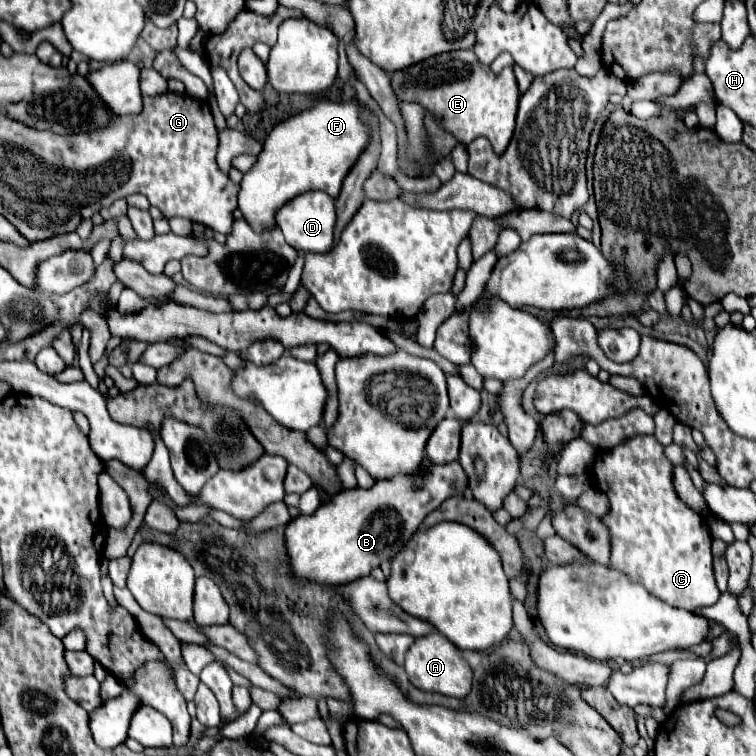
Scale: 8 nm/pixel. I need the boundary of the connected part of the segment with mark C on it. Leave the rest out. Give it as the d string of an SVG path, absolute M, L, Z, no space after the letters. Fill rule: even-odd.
M636 434L612 450L600 452L592 464L592 484L610 500L602 522L610 532L614 570L642 584L662 602L698 610L720 598L712 566L712 536L706 520L678 500L674 492L674 464L664 456L656 436Z

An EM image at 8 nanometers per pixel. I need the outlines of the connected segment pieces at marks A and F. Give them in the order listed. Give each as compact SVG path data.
M440 632L416 638L414 644L410 646L410 650L406 652L404 668L406 668L410 684L420 690L438 692L438 694L446 694L446 696L454 696L454 698L466 698L470 694L472 668L464 660L462 652L454 644L450 644L450 640L446 640Z
M318 102L310 110L276 124L254 166L240 182L238 208L242 216L254 232L266 232L266 228L276 228L274 216L278 208L298 194L322 190L336 198L344 176L354 166L354 160L358 160L360 152L368 144L368 138L370 128L358 118L354 102Z

